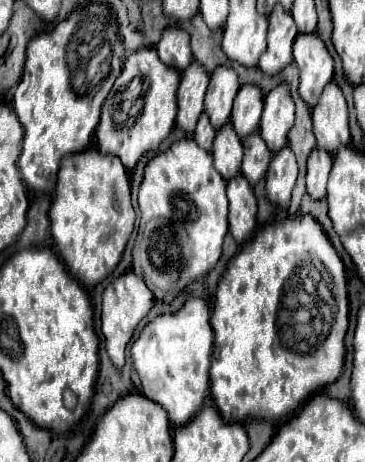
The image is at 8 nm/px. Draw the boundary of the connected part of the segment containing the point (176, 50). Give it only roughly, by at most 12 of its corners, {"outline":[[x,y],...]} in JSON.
{"outline":[[166,27],[156,45],[160,61],[176,71],[194,59],[190,35]]}

